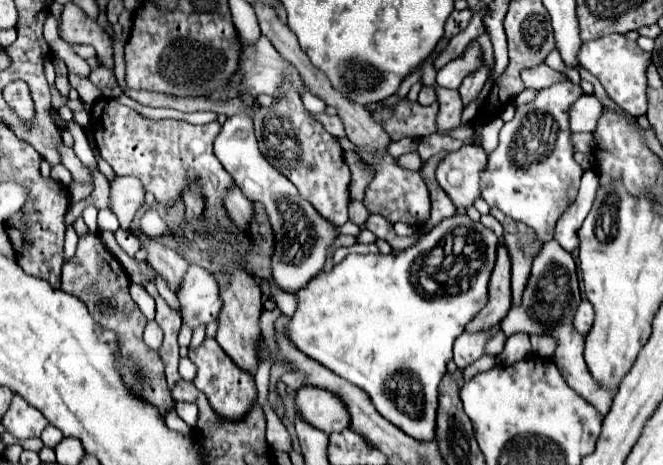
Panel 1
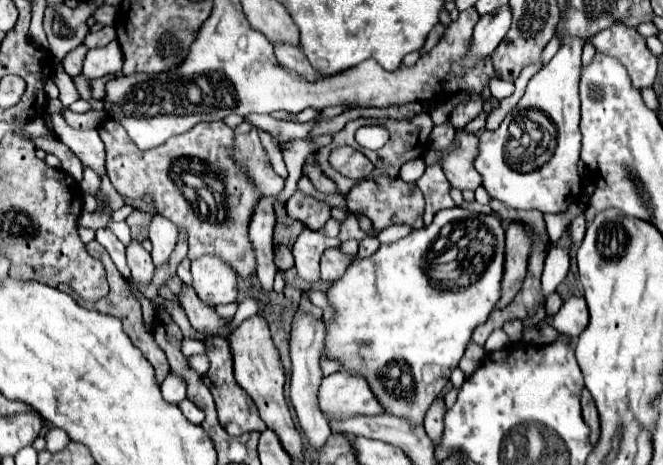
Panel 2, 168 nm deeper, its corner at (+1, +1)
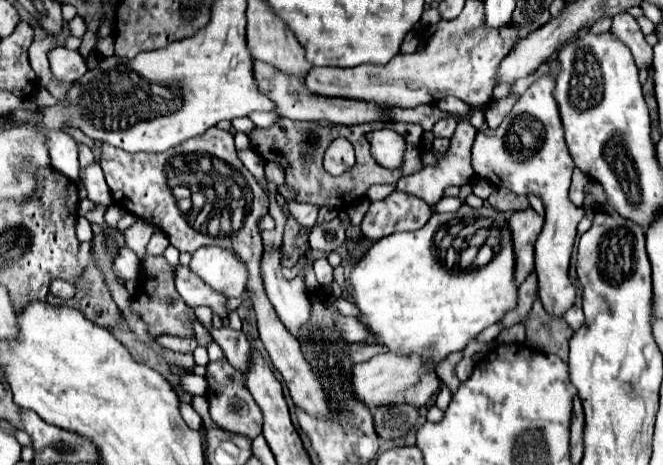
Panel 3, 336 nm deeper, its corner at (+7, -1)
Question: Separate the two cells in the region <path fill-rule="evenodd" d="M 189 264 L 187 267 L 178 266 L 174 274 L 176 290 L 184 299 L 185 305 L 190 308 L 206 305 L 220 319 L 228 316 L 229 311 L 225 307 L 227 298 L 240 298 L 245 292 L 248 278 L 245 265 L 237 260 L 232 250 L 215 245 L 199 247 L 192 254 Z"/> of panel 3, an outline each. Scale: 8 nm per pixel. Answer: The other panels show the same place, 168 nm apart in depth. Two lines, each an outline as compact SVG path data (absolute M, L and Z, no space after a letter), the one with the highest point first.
M215 245L199 247L189 264L190 271L221 296L240 298L245 292L248 273L232 250Z
M178 266L174 276L176 290L184 299L185 305L190 308L206 305L220 319L229 315L229 311L225 307L227 297L223 297L209 288L204 281L200 280L200 277L190 271L189 266Z

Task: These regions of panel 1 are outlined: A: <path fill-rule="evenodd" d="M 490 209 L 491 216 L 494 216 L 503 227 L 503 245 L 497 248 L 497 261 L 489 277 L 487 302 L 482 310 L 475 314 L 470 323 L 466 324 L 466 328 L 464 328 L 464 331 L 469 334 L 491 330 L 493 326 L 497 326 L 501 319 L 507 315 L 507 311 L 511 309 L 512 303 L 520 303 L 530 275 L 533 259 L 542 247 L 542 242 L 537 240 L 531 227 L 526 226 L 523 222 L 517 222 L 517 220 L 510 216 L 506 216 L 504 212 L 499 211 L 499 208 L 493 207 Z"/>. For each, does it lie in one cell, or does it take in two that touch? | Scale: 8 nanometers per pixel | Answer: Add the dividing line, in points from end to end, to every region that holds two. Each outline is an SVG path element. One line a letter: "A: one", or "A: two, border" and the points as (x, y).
A: two, border (504, 244), (510, 263), (509, 285), (512, 302)

